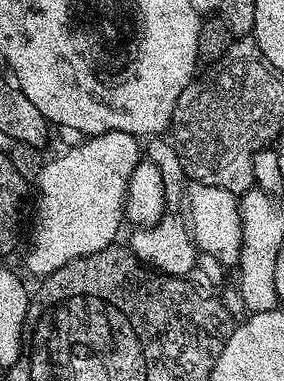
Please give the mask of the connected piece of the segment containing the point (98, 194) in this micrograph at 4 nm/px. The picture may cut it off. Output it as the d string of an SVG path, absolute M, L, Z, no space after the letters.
M107 132L86 138L77 148L62 152L61 157L48 160L37 180L39 201L37 217L31 237L31 249L25 259L28 269L38 277L46 277L61 266L79 257L103 250L116 240L116 233L124 222L126 189L131 175L141 160L141 143L132 133Z

